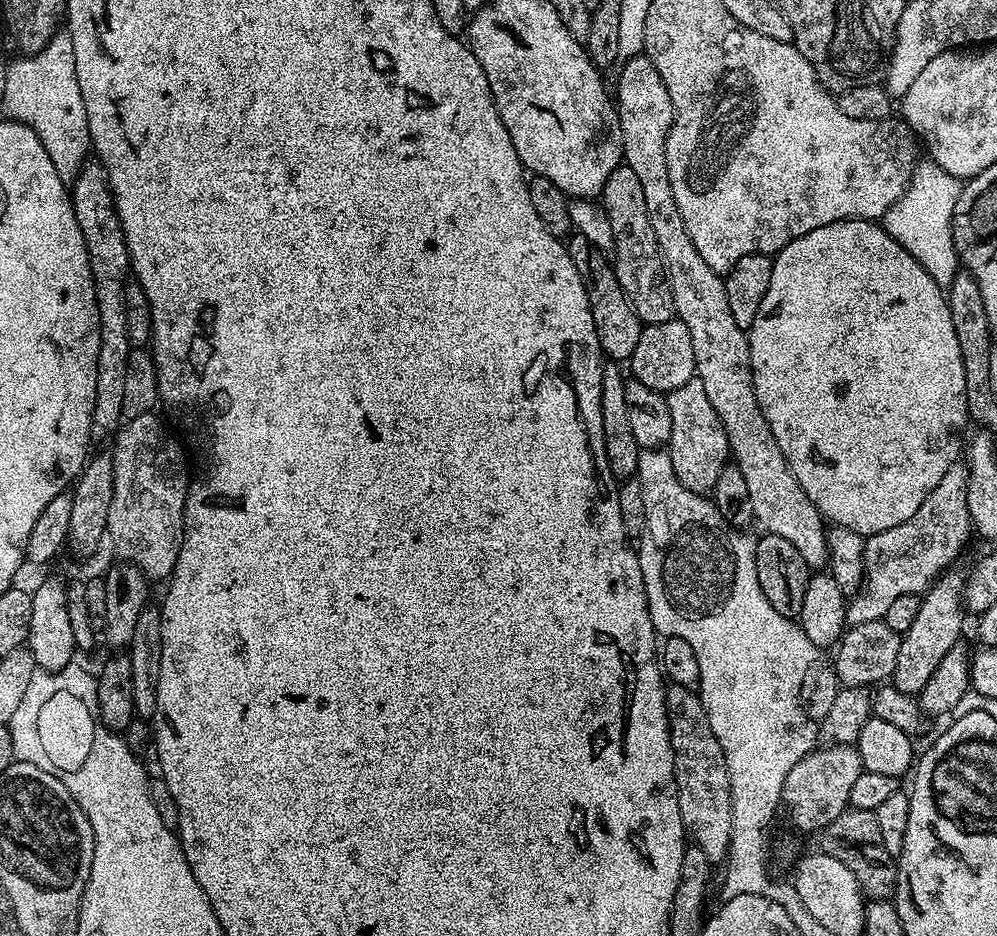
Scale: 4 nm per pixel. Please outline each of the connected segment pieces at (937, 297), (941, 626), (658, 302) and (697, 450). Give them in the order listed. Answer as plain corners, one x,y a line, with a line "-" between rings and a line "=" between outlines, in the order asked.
839,220
830,226
818,226
818,230
810,230
810,234
802,234
802,238
794,238
787,246
775,253
766,298
762,298
762,306
758,306
758,314
746,331
748,333
748,345
750,346
754,394
758,398
762,418
766,418
766,426
770,426
770,434
774,434
774,442
778,442
778,450
782,450
794,478
798,478
802,490
806,490
806,498
810,498
810,502
814,502
814,506
825,521
838,528
854,530
854,534
867,538
874,534
882,534
882,530
890,530
890,526
902,526
902,522
906,522
906,518
914,518
918,506
922,506
922,502
926,502
926,494
930,494
930,490
934,490
934,486
938,486
938,482
942,482
946,470
950,470
950,466
954,466
961,459
962,441
965,439
964,427
970,424
968,403
964,393
966,390
966,370
962,370
962,350
958,350
958,334
954,334
954,318
950,318
950,306
945,289
936,284
934,278
930,278
930,274
926,274
922,265
898,241
890,238
890,234
879,223
871,220
=
949,570
941,574
935,584
920,596
918,618
914,618
910,630
902,633
898,646
898,662
894,662
894,670
890,677
891,687
908,696
916,696
930,680
930,674
938,670
938,662
946,658
946,654
954,645
961,643
960,631
964,628
964,581
965,573
=
621,166
614,170
614,174
610,174
610,178
606,178
602,193
602,207
610,218
610,230
614,234
616,277
626,294
626,298
632,303
632,309
638,314
641,325
657,324
673,319
676,316
674,294
668,285
668,276
664,273
664,260
660,256
660,247
654,238
650,218
646,214
646,198
642,194
642,182
638,182
634,170
630,170
627,166
=
693,378
678,390
667,393
670,408
671,429
666,451
674,466
674,474
678,474
678,482
686,486
686,490
701,494
711,493
718,482
718,474
730,462
730,449
726,430
718,418
718,410
710,406
710,398
702,382

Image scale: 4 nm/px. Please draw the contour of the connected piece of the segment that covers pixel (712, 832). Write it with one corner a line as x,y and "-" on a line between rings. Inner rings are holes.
669,683
666,710
674,750
678,810
682,814
685,833
708,860
723,861
728,855
732,821
732,791
724,751
718,746
718,738
714,738
714,730
710,730
710,718
693,689

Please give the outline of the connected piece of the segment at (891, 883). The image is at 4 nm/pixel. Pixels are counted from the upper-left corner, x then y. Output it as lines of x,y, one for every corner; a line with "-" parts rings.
849,807
842,812
819,833
819,851
830,854
830,858
838,858
842,866
847,866
850,874
858,878
858,886
864,891
865,897
872,900
886,900
896,890
896,865
897,861
878,842
876,829
873,827
876,822
875,812
858,810

